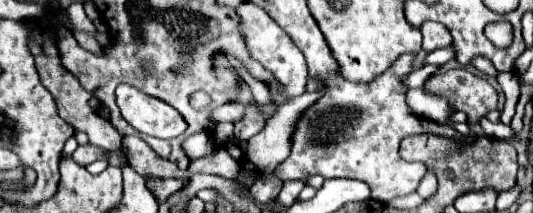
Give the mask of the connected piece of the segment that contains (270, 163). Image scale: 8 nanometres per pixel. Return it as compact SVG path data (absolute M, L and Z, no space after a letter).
M321 92L315 94L303 94L297 100L289 100L289 104L283 104L273 120L265 126L265 132L259 132L253 136L253 140L247 142L247 154L245 158L255 166L261 174L271 174L287 156L289 156L289 136L293 134L293 120L301 116L303 108L311 106Z

